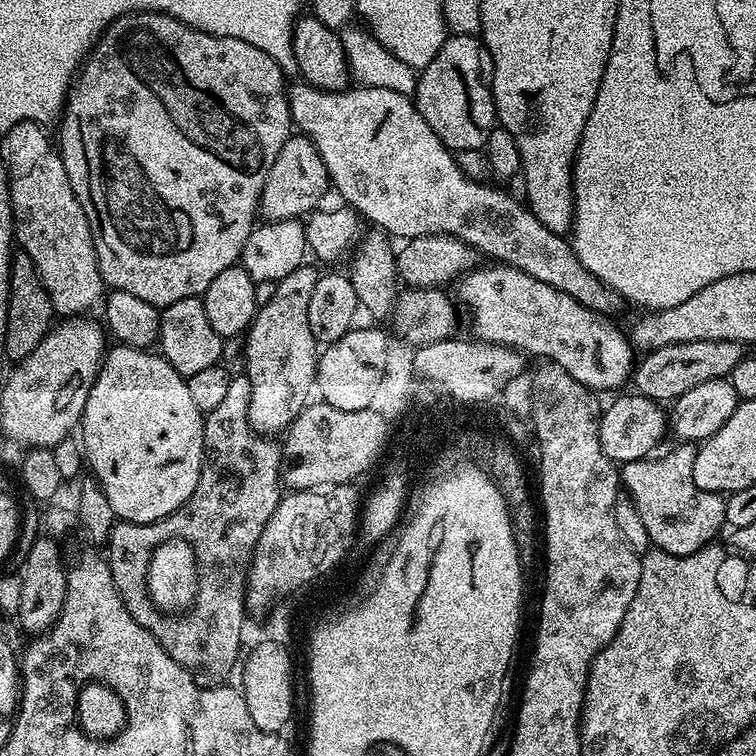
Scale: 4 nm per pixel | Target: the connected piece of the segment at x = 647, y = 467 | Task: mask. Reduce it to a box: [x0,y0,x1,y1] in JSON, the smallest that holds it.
[622,442,725,556]

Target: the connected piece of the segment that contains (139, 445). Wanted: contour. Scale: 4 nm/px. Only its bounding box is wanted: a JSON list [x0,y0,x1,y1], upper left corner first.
[78,347,206,524]

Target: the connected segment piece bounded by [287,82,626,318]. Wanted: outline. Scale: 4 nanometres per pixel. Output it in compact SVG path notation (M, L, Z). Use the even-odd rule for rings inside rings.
M296 82L296 85L287 89L288 105L292 111L292 123L301 133L306 134L314 142L314 146L318 150L318 154L322 154L322 162L328 171L328 178L333 189L340 191L340 196L347 207L355 210L359 215L365 216L379 231L387 234L389 237L404 236L403 238L411 238L413 236L458 236L465 240L471 248L483 254L485 257L493 256L493 261L499 262L501 265L508 265L524 271L530 278L537 279L539 282L548 283L556 291L561 291L562 294L568 294L570 298L574 298L582 306L589 308L594 313L599 313L603 317L612 318L620 307L625 307L626 301L623 296L610 286L603 284L598 278L594 278L588 270L586 270L575 252L572 251L569 241L563 235L556 232L546 230L531 208L520 204L512 196L507 196L504 192L498 192L491 188L488 182L478 180L470 180L464 176L462 169L457 164L457 157L453 155L450 149L440 141L438 134L434 134L434 130L430 130L430 126L426 122L426 118L422 118L420 111L416 109L415 103L407 95L395 93L394 90L380 88L365 88L361 86L352 86L342 92L323 92L321 88L316 88L313 84Z

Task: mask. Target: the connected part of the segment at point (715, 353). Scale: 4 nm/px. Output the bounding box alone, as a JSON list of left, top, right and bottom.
[634,341,746,402]

